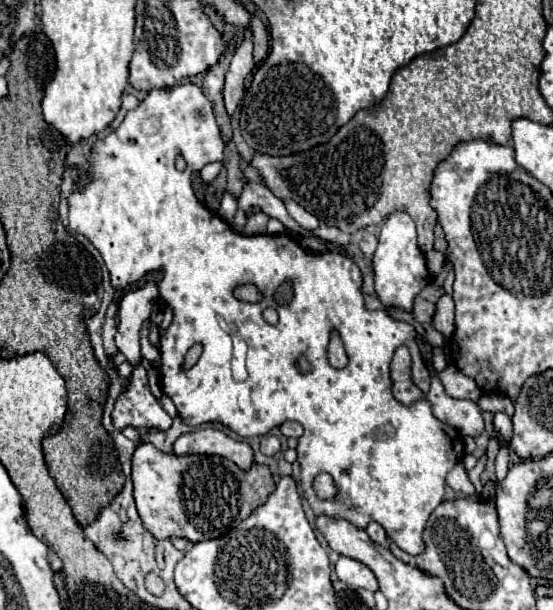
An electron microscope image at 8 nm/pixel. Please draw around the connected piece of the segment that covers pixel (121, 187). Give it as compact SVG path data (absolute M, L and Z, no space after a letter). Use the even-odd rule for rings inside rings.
M185 82L185 84L179 84L179 86L173 86L173 88L159 88L159 90L151 90L145 100L141 100L141 104L135 108L135 110L129 110L125 120L121 122L121 126L117 130L113 130L109 136L97 140L93 146L91 146L91 154L89 154L89 166L83 170L83 174L79 176L79 182L83 186L75 188L67 202L69 202L69 210L67 210L67 218L69 218L69 230L85 236L103 256L105 260L105 266L109 270L109 278L112 286L121 292L123 292L130 284L136 280L141 280L141 272L161 272L163 274L163 282L159 282L159 298L165 306L169 306L173 310L173 320L171 320L171 326L161 334L161 386L163 386L163 392L171 396L171 400L175 402L177 406L177 412L179 416L183 418L183 422L187 426L201 426L205 422L221 422L223 426L227 426L229 430L237 432L239 436L243 438L251 438L255 434L267 434L271 428L283 424L285 420L295 420L303 426L302 437L298 441L296 448L297 462L301 464L301 486L303 486L303 492L305 492L305 498L309 502L309 506L313 508L315 516L329 516L333 520L337 518L343 518L343 520L349 520L351 524L355 524L357 528L367 528L369 522L379 522L387 536L407 554L421 554L425 552L425 542L423 542L423 532L425 532L425 526L427 526L427 520L431 516L431 512L443 502L443 494L445 494L445 476L447 472L461 460L463 456L463 438L459 436L457 430L453 428L447 428L443 422L439 422L433 412L431 412L431 404L427 400L417 400L413 402L411 406L405 406L401 402L397 402L397 398L393 396L393 380L391 380L391 358L393 358L393 352L399 348L399 346L407 346L409 352L411 352L411 380L413 384L423 392L427 394L429 392L429 370L421 358L421 352L417 348L417 342L415 342L415 328L403 320L393 320L385 310L367 310L365 308L365 298L363 298L363 292L361 292L361 270L357 268L357 264L353 264L349 258L341 256L341 254L309 254L305 252L297 242L293 242L291 238L283 236L283 234L277 234L277 236L269 236L269 234L261 234L261 236L243 236L239 232L235 232L223 218L219 218L215 212L207 210L195 196L193 188L191 188L191 174L193 172L199 172L203 166L211 164L211 162L223 162L223 150L225 150L225 144L221 140L221 132L219 132L219 126L215 122L215 116L213 116L213 104L205 98L203 90L197 86L197 84L191 84L191 82ZM177 156L183 156L185 162L187 162L187 170L185 172L177 172L175 168L175 158ZM291 280L293 282L293 298L289 304L279 304L275 302L275 292L277 288ZM239 284L253 284L257 286L257 290L261 292L261 300L259 302L243 302L243 300L237 300L233 290L239 286ZM267 306L273 306L277 308L277 314L279 314L279 324L277 326L269 326L265 320L263 320L263 310ZM337 332L339 338L343 340L345 344L345 350L347 350L347 356L349 356L349 364L341 370L333 368L329 362L327 362L327 342L331 340L331 334ZM193 344L201 344L203 346L202 354L197 361L197 364L191 368L191 370L181 370L183 366L183 356L185 352L193 346ZM233 344L245 344L249 346L249 352L247 352L247 370L249 370L249 380L243 382L243 384L235 384L235 378L233 378ZM319 472L329 472L337 484L337 490L339 490L339 496L335 500L319 500L315 496L315 492L311 490L311 480L319 474Z

